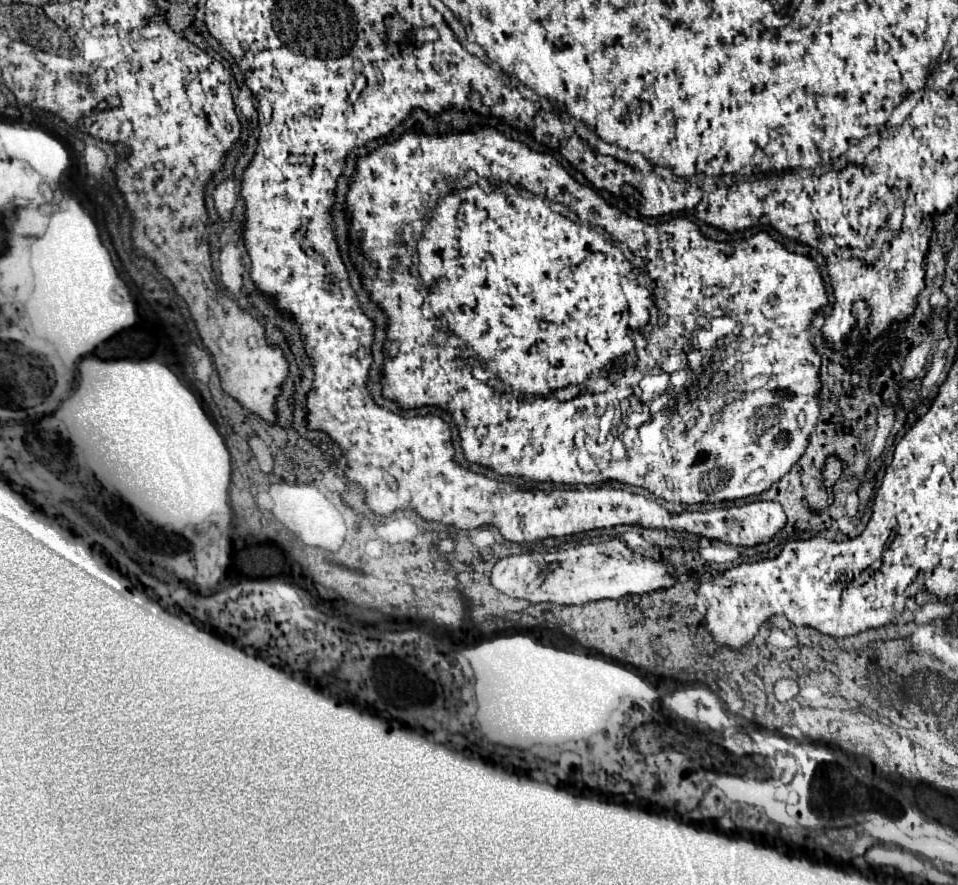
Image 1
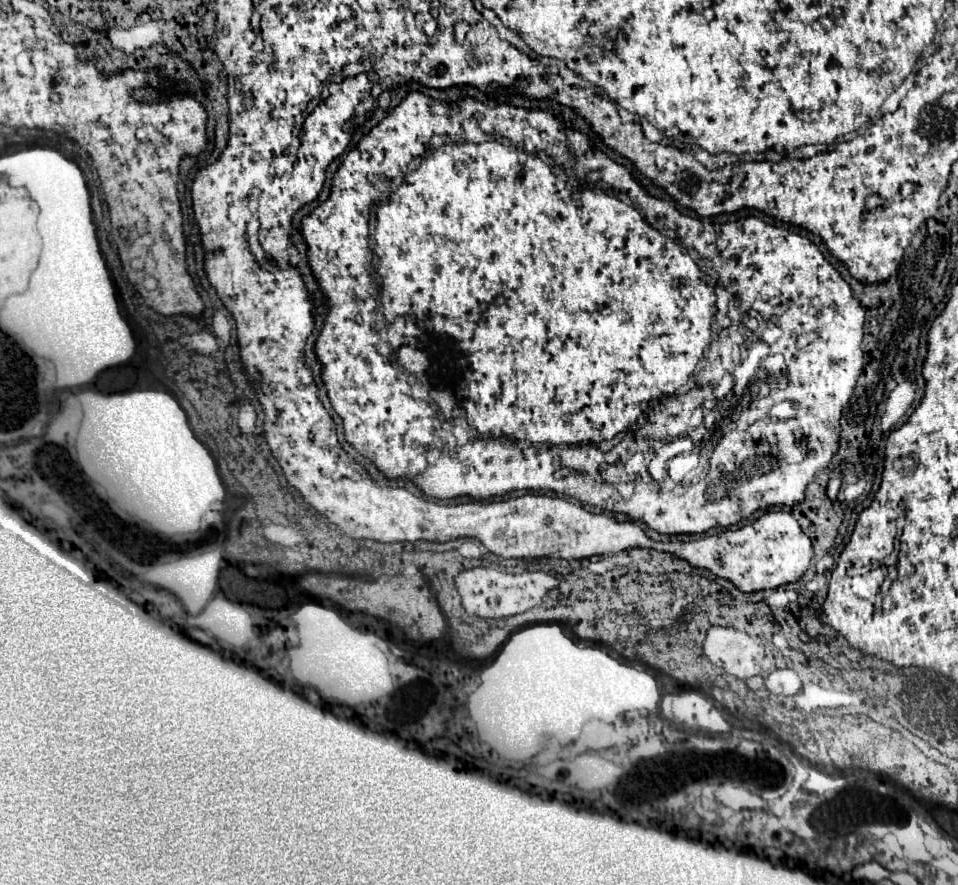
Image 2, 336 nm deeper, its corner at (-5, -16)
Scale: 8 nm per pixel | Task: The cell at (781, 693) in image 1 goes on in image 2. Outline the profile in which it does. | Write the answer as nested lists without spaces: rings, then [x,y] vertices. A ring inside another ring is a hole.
[[[775,670],[765,678],[765,686],[773,694],[795,696],[801,690],[801,678],[793,670]]]

